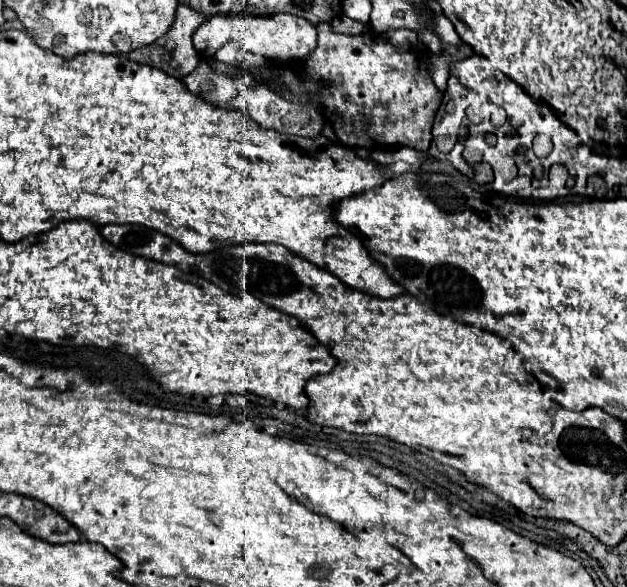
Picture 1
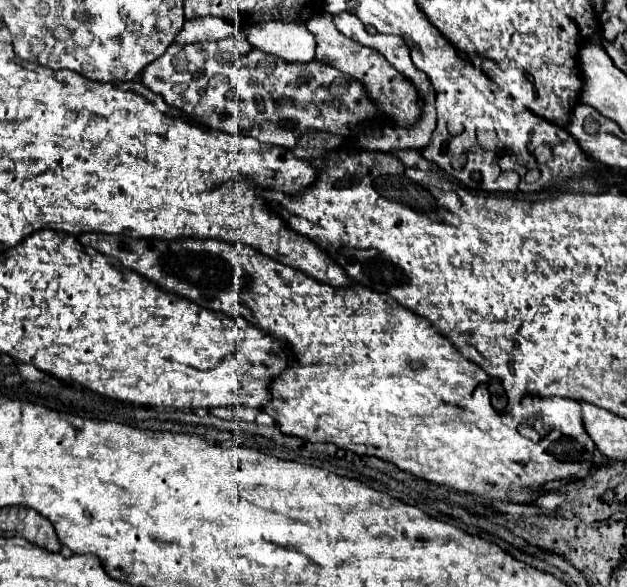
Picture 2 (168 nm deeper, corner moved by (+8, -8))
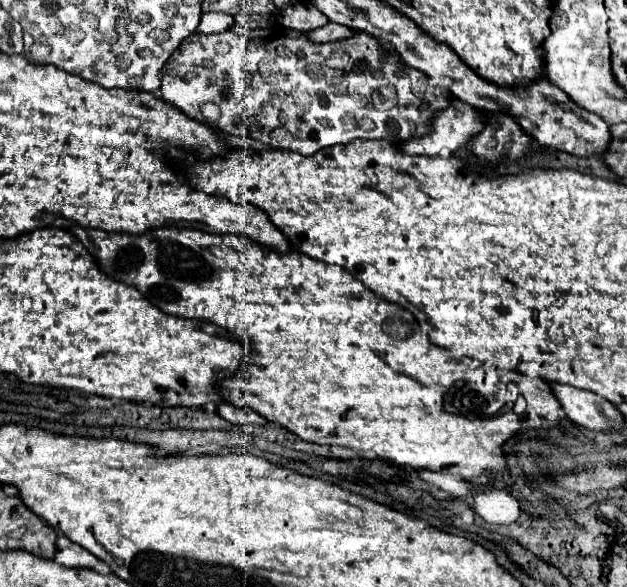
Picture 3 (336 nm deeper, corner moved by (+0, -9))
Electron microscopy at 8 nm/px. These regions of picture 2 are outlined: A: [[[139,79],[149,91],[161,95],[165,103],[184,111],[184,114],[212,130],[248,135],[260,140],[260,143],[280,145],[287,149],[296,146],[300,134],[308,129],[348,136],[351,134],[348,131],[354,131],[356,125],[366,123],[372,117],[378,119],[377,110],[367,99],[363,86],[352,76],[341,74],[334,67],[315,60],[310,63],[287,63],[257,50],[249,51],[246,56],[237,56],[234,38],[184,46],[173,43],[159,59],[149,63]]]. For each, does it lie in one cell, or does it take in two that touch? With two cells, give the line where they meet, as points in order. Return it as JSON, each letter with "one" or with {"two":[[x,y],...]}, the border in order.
{"A":"one"}

